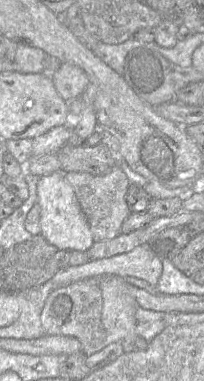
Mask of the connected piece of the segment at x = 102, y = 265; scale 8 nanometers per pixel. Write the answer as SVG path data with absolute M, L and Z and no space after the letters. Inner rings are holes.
M147 242L135 247L133 250L114 255L112 257L90 260L85 264L78 266L68 265L59 270L51 279L40 285L38 289L31 292L20 292L33 301L36 306L43 309L48 295L55 289L69 285L72 282L86 278L100 278L104 275L118 275L121 277L136 277L148 282L151 286L156 286L163 271L163 265L160 258L155 256L149 249Z

